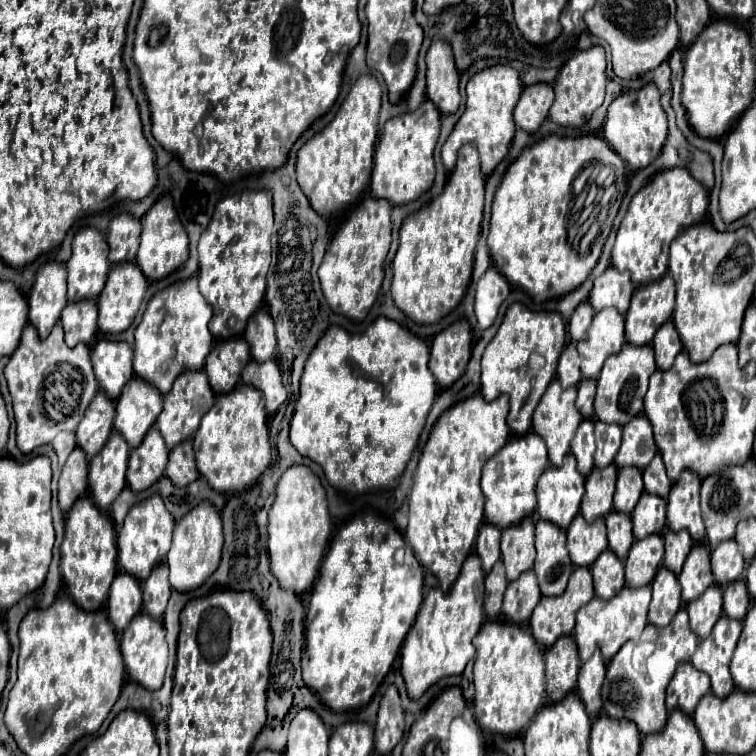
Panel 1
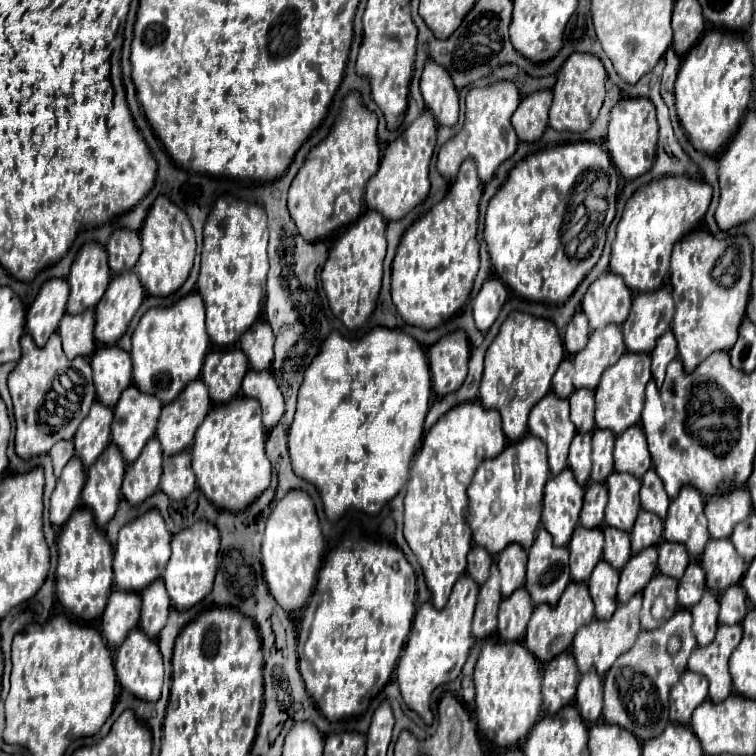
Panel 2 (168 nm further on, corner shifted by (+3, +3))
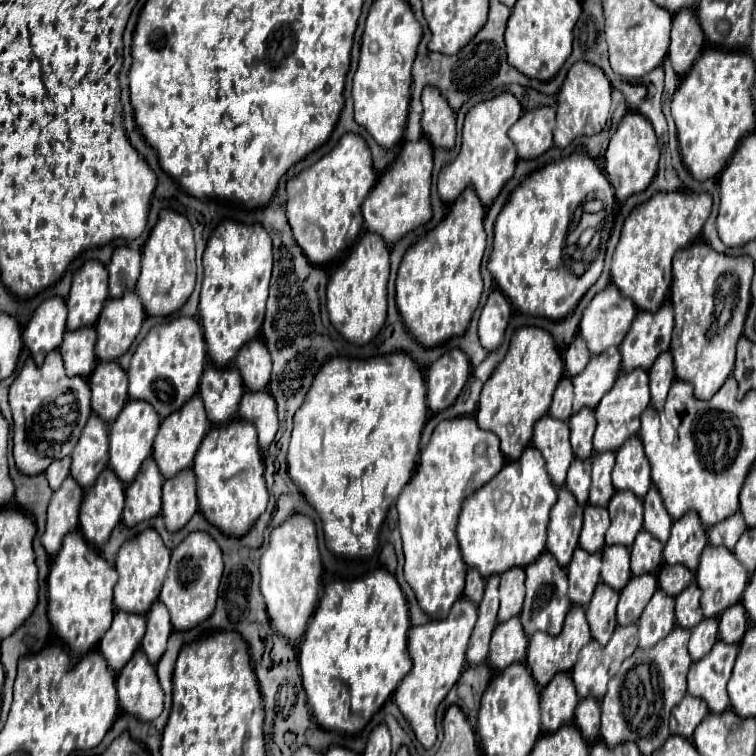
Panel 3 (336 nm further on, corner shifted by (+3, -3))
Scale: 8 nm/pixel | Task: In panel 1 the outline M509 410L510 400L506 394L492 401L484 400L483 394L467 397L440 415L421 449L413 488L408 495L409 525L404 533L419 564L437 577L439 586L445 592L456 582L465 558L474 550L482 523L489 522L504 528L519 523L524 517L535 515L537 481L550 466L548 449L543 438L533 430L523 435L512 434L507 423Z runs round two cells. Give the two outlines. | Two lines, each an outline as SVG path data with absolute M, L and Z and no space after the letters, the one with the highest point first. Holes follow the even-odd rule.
M483 394L472 395L449 407L435 422L427 443L422 447L418 467L414 472L413 488L408 495L409 521L405 538L412 547L419 564L435 577L443 591L449 591L459 577L465 558L474 550L476 535L484 523L485 498L481 490L482 468L502 447L506 446L512 431L507 423L510 400L506 394L492 401L484 400Z
M533 430L523 435L511 434L506 446L482 468L480 485L485 498L484 522L504 528L519 523L524 517L535 515L536 485L547 466L550 466L548 449L541 436Z

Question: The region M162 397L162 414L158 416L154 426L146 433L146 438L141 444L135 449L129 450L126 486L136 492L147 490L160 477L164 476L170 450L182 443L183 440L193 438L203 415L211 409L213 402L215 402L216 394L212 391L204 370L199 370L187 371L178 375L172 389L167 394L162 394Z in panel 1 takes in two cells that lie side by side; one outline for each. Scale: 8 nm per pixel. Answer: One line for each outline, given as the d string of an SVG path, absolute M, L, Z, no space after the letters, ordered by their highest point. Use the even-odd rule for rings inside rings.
M199 370L187 371L182 375L178 375L172 389L167 394L162 394L162 397L162 414L158 416L154 426L160 431L160 435L163 436L168 449L171 450L177 444L182 443L183 440L193 438L203 415L211 409L213 402L215 402L216 394L212 391L204 370Z
M152 426L138 447L129 450L126 486L143 491L164 476L170 450L160 431Z

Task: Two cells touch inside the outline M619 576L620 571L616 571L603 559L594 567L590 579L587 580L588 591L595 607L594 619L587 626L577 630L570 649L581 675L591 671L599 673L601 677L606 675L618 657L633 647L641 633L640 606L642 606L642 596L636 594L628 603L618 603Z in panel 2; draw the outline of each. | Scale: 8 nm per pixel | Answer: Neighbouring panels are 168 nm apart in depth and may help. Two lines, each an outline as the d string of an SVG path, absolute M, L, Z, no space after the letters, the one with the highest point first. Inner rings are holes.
M604 559L594 567L594 571L587 580L587 587L595 607L594 618L610 620L618 606L617 586L620 571L612 568Z
M636 594L628 603L619 603L610 620L602 621L594 618L590 624L577 630L570 651L581 675L595 671L603 677L618 657L633 647L641 633L640 606L642 606L642 596Z

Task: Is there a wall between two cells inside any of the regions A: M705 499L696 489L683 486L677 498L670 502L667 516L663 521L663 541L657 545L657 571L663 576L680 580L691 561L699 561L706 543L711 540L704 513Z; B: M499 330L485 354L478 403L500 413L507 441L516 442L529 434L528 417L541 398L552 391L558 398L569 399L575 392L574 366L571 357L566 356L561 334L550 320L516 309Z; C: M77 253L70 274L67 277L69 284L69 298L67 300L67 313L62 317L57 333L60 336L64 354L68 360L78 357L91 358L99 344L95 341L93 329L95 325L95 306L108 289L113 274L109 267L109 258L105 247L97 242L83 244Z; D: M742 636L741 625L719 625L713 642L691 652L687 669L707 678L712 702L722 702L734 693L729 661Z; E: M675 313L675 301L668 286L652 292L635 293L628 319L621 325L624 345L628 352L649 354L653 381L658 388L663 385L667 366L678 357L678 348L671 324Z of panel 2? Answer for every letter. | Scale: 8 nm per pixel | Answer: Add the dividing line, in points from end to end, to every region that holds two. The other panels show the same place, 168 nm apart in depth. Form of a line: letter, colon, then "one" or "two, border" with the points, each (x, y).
A: two, border (663, 541), (681, 543), (691, 560)
B: two, border (566, 356), (559, 363), (551, 377), (551, 390)
C: two, border (94, 309), (88, 308), (74, 314), (66, 313)
D: one
E: two, border (670, 329), (655, 342), (655, 346), (649, 354)

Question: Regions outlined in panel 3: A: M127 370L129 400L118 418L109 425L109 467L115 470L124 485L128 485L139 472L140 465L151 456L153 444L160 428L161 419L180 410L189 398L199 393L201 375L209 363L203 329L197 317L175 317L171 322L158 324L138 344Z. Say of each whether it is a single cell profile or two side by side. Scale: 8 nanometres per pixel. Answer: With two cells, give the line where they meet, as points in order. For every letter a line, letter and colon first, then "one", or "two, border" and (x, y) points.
A: two, border (129, 399), (147, 401), (155, 409), (160, 419)

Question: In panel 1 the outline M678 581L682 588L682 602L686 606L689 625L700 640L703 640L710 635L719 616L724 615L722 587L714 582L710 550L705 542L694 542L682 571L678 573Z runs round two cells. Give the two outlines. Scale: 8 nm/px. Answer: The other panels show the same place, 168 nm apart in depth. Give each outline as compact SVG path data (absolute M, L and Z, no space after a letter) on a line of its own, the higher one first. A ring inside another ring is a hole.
M694 542L682 571L678 573L678 581L682 588L683 605L699 598L713 584L710 550L705 542Z
M713 582L697 599L685 604L689 625L700 640L710 635L715 622L723 614L722 587Z

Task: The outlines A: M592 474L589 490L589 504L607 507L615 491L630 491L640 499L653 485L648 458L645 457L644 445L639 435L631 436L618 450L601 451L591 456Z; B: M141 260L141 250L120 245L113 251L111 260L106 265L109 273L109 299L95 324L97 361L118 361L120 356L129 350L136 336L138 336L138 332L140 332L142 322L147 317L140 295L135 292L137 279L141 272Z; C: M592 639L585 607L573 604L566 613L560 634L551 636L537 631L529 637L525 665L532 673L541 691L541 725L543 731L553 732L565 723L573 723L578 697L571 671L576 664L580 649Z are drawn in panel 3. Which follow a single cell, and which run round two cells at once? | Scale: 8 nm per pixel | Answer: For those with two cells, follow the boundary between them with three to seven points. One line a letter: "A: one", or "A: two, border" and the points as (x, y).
A: two, border (615, 451), (614, 464), (610, 476), (615, 490)
B: two, border (134, 291), (126, 290), (117, 297), (109, 297)
C: two, border (569, 672), (567, 670), (558, 671), (540, 688)

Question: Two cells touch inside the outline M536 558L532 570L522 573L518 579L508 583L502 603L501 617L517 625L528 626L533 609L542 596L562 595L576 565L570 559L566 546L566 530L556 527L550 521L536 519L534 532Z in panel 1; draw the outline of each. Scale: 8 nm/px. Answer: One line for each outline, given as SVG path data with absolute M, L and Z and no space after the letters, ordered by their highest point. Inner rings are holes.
M536 519L534 545L536 547L536 558L532 571L535 572L538 580L540 595L562 595L572 571L576 568L567 550L566 530L561 529L561 527L556 527L556 525L550 521Z
M526 571L518 579L508 583L503 598L501 617L527 627L533 609L541 597L535 572Z

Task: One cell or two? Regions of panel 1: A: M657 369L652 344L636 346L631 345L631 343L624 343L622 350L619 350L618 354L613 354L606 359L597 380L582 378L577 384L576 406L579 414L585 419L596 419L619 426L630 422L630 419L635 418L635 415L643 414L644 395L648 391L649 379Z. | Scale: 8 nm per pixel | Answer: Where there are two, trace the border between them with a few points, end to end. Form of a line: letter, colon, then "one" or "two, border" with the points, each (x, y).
A: two, border (596, 380), (593, 399), (594, 418)

